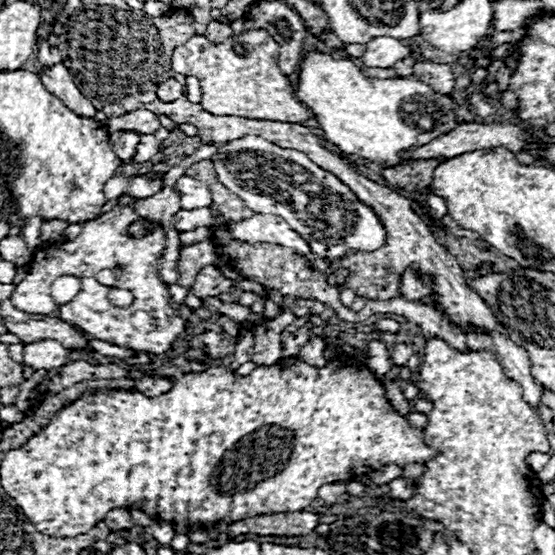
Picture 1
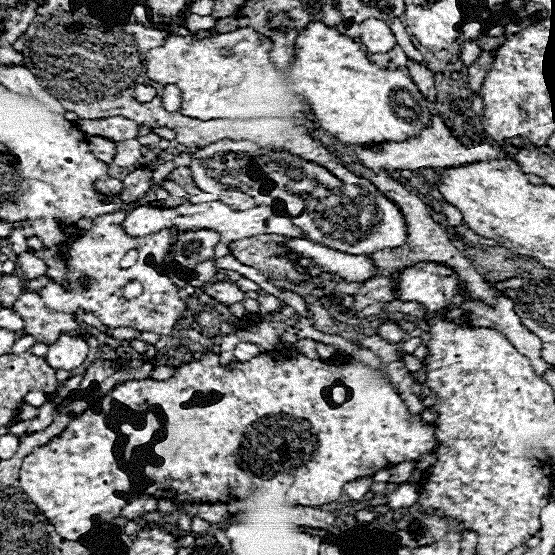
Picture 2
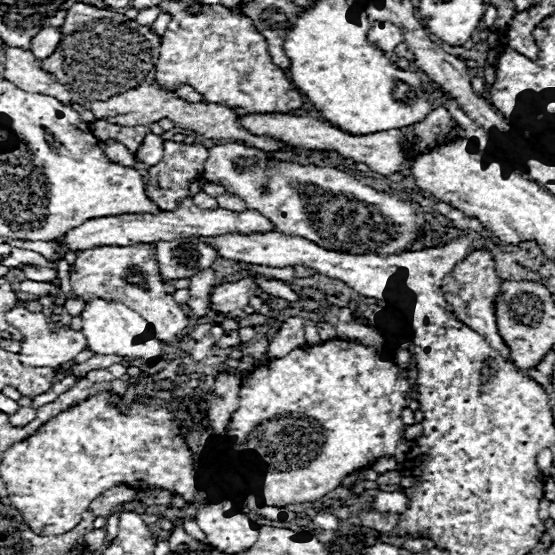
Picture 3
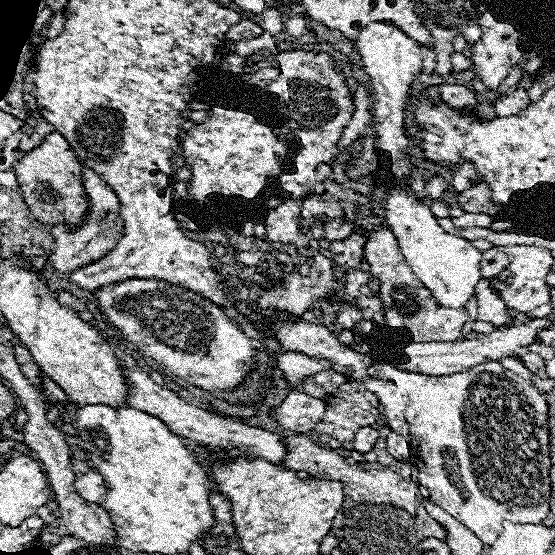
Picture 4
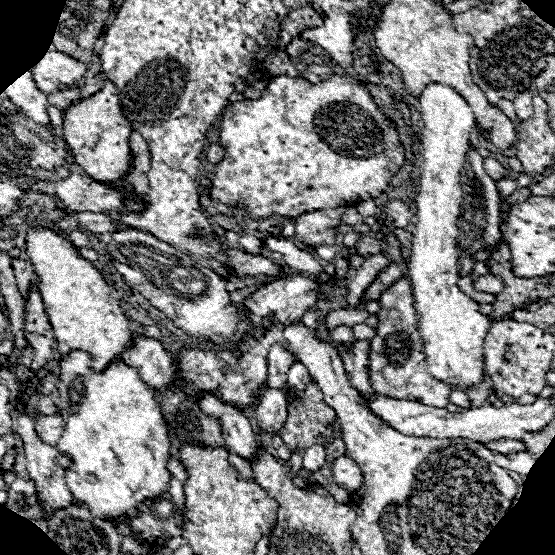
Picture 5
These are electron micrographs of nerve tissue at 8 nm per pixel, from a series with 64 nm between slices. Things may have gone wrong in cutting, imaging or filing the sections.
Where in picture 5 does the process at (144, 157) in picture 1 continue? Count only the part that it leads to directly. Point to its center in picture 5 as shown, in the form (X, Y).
(313, 457)

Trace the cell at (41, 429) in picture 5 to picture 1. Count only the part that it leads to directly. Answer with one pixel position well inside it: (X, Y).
(383, 52)

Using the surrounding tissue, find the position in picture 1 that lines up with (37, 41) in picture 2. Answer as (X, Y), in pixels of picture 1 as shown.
(75, 33)

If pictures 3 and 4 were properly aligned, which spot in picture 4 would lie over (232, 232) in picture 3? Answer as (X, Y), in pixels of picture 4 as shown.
(310, 350)

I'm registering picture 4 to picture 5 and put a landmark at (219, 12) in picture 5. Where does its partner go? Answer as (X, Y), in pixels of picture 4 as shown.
(146, 49)

